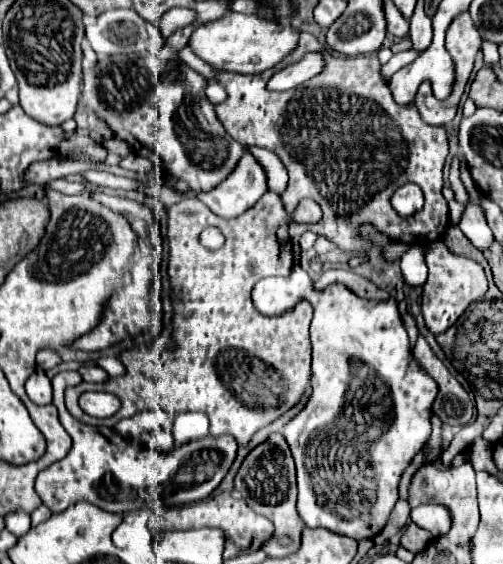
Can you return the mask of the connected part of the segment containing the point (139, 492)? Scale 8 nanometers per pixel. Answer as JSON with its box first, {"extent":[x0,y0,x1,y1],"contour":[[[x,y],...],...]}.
{"extent":[35,371,237,513],"contour":[[[63,371],[53,377],[53,405],[59,409],[59,421],[71,435],[73,447],[65,459],[37,475],[35,489],[51,511],[61,513],[79,501],[89,501],[111,513],[129,513],[131,505],[139,507],[155,499],[163,503],[193,503],[209,497],[231,469],[237,455],[237,443],[233,443],[229,435],[217,439],[203,437],[175,447],[171,453],[159,453],[121,439],[113,429],[105,435],[97,427],[83,425],[67,411],[63,397],[67,387],[75,387],[79,383],[81,375],[77,371]]]}

